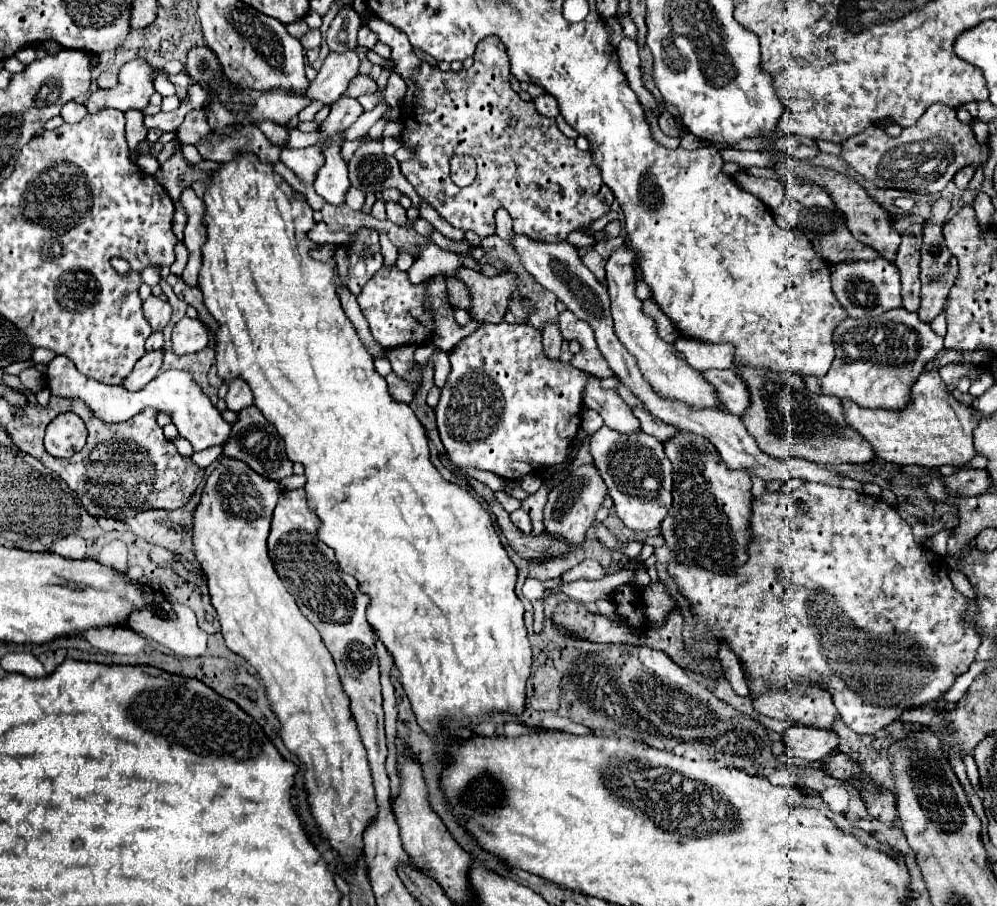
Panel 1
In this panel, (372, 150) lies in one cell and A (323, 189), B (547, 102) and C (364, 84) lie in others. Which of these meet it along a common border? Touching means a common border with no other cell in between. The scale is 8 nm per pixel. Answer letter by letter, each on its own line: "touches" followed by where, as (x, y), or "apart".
A: touches (348, 175)
B: apart
C: apart

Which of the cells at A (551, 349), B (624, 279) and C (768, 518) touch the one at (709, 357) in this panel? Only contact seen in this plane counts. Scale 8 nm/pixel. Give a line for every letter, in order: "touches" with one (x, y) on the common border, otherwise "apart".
A: apart
B: touches (685, 360)
C: apart

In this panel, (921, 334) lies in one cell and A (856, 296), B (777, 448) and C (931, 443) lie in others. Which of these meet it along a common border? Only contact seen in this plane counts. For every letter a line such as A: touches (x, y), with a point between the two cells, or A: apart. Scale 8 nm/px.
A: touches (876, 315)
B: touches (820, 393)
C: touches (885, 408)

